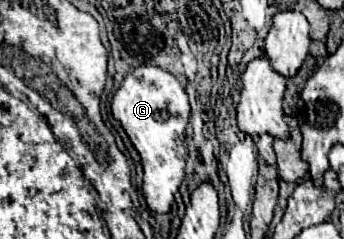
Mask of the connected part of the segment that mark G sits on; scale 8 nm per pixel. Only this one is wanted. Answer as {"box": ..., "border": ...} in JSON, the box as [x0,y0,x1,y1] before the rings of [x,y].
{"box":[111,66,189,214],"border":[[[139,66],[125,76],[111,100],[111,112],[121,122],[143,162],[143,196],[153,212],[167,214],[175,192],[185,178],[185,126],[189,122],[189,100],[183,84],[159,66]]]}

